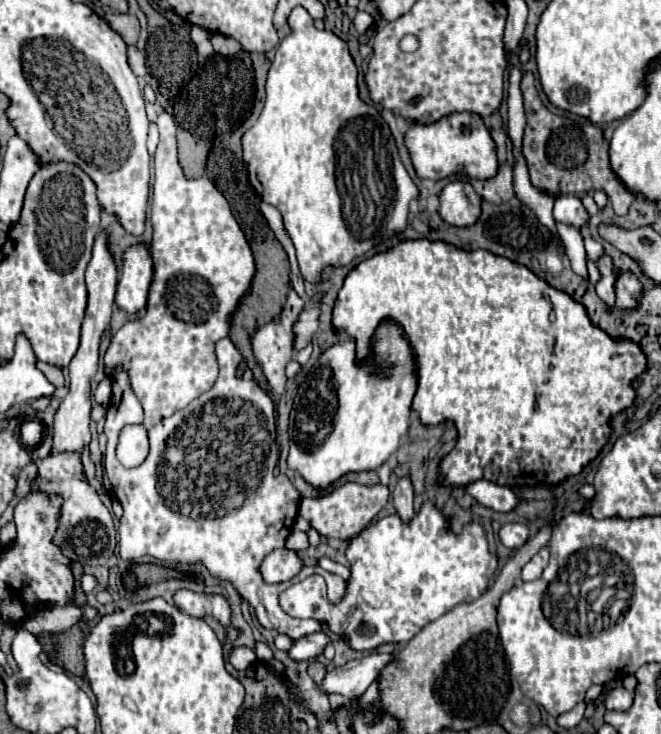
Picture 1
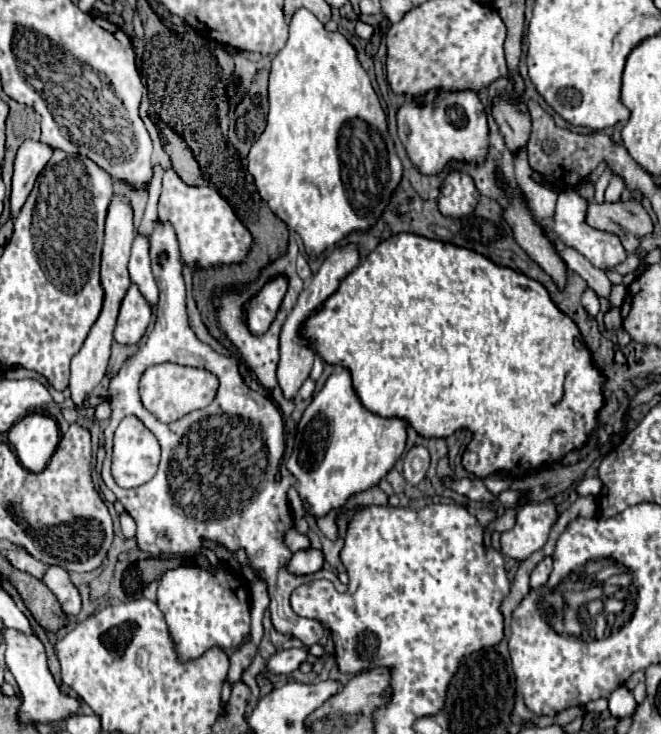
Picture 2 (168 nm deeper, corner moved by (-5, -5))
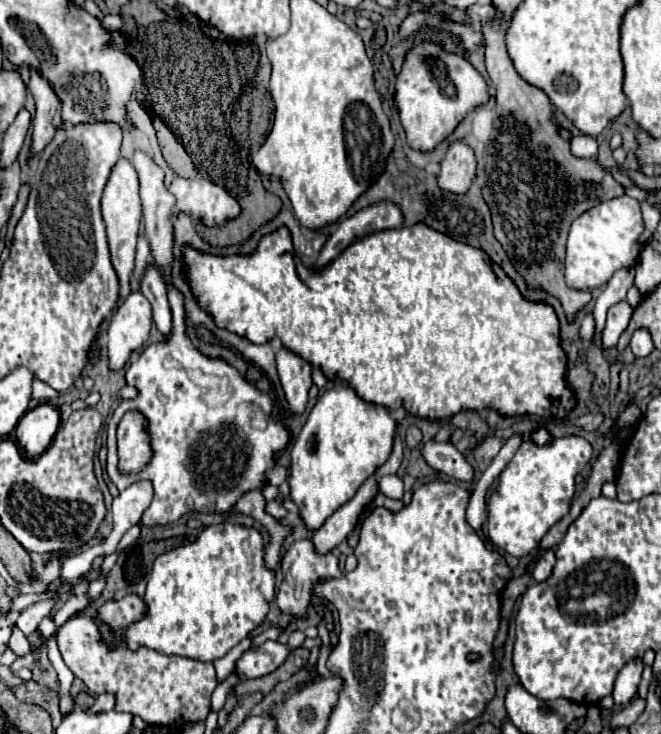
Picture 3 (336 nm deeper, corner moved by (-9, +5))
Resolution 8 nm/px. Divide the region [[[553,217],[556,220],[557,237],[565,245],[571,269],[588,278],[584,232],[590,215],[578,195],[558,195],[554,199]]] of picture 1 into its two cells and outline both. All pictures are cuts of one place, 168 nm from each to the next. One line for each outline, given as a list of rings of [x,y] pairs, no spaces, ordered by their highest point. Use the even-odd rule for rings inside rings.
[[[558,195],[554,199],[553,217],[556,222],[565,222],[585,230],[590,215],[578,195]]]
[[[556,222],[556,229],[558,233],[557,237],[565,245],[571,269],[583,278],[588,278],[583,230],[571,226],[571,224],[565,224],[565,222]]]

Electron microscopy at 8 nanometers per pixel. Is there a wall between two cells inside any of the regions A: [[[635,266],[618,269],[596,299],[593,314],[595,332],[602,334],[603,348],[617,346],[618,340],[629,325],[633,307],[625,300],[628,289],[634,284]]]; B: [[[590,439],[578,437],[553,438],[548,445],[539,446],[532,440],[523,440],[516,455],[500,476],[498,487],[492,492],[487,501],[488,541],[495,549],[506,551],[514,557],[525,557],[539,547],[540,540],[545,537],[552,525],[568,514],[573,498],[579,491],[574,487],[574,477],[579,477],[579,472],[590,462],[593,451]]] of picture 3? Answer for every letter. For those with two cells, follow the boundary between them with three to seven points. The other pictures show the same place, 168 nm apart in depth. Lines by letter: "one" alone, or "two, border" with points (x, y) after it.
A: two, border (624, 300), (622, 299), (614, 303), (607, 310), (601, 332)
B: one

